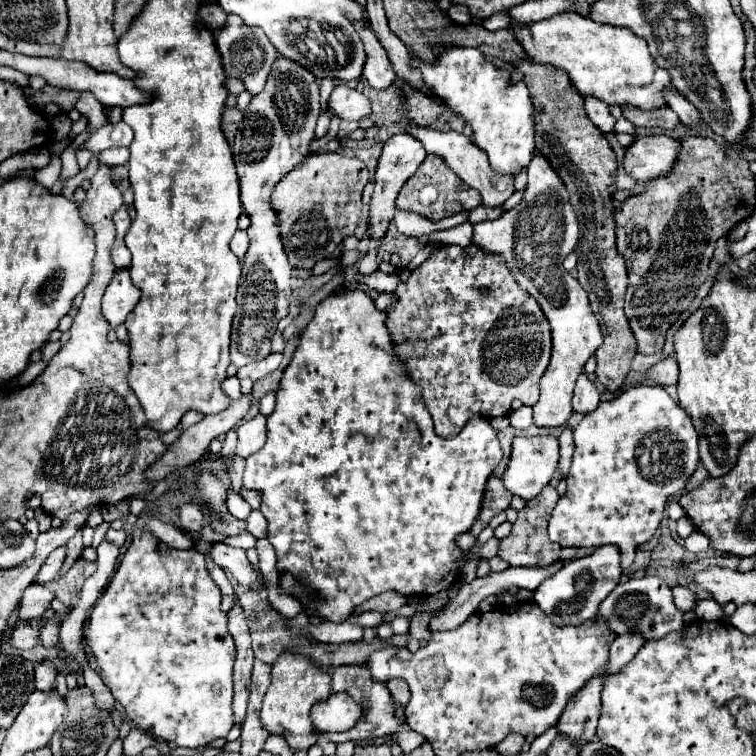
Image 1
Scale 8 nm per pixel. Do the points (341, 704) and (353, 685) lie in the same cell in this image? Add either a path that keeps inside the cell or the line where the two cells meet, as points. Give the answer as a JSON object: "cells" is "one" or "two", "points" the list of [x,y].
{"cells":"two","points":[[337,732],[351,729],[359,722],[360,717],[363,716],[363,710],[361,706],[356,705],[353,697],[348,695],[348,693],[333,692]]}

